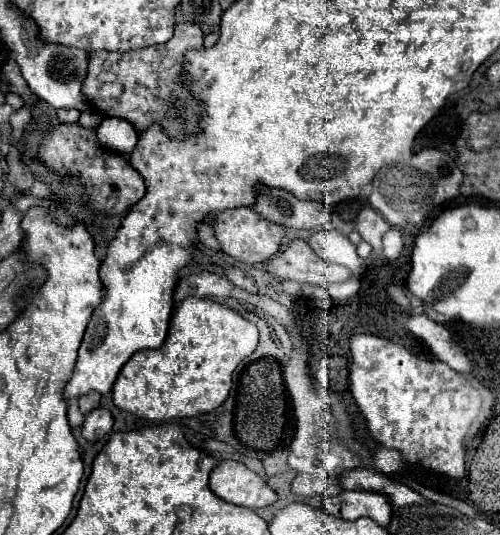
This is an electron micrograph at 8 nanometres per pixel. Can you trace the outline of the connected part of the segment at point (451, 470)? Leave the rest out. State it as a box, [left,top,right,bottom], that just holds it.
[350,334,480,478]

